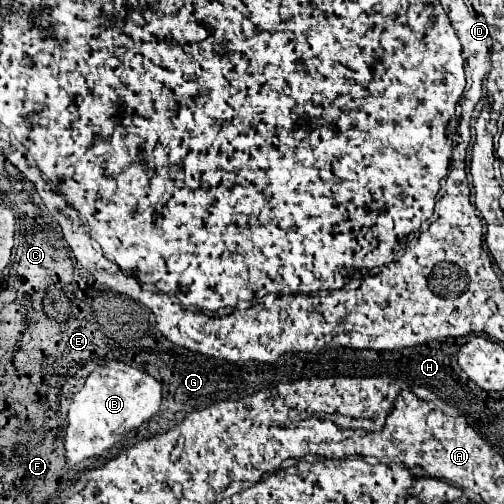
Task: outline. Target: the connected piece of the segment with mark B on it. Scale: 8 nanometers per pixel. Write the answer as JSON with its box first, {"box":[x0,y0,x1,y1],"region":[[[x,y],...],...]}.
{"box":[66,360,162,464],"region":[[[110,360],[104,366],[98,366],[86,380],[84,388],[76,394],[66,428],[66,458],[68,464],[78,464],[90,456],[98,456],[104,450],[112,448],[120,436],[148,422],[160,408],[162,402],[162,384],[150,374]]]}

